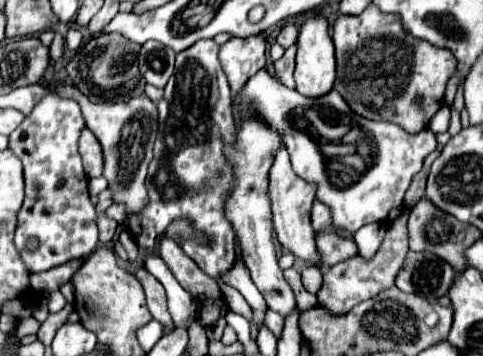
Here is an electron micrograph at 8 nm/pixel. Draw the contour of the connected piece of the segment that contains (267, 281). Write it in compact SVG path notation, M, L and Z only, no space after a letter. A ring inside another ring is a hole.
M247 120L239 130L237 130L237 142L231 148L225 148L225 154L229 156L229 162L233 164L235 170L235 184L231 188L229 200L225 204L225 214L237 234L237 244L241 248L243 262L251 270L251 278L259 292L263 294L267 306L281 314L289 316L289 312L297 310L297 300L291 290L291 286L285 282L283 272L277 264L275 256L275 242L273 242L273 214L271 214L271 202L269 202L269 170L273 164L273 158L277 150L283 146L283 140L277 132L271 128L265 128L259 120Z

